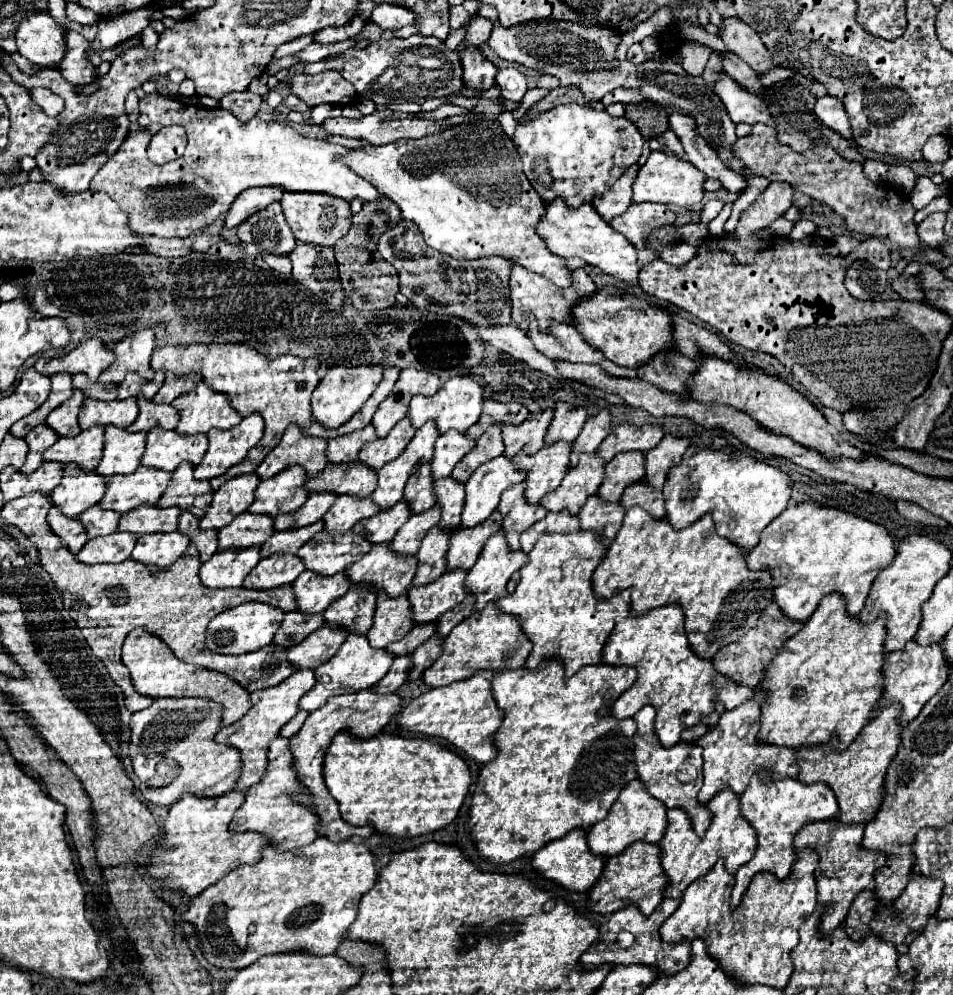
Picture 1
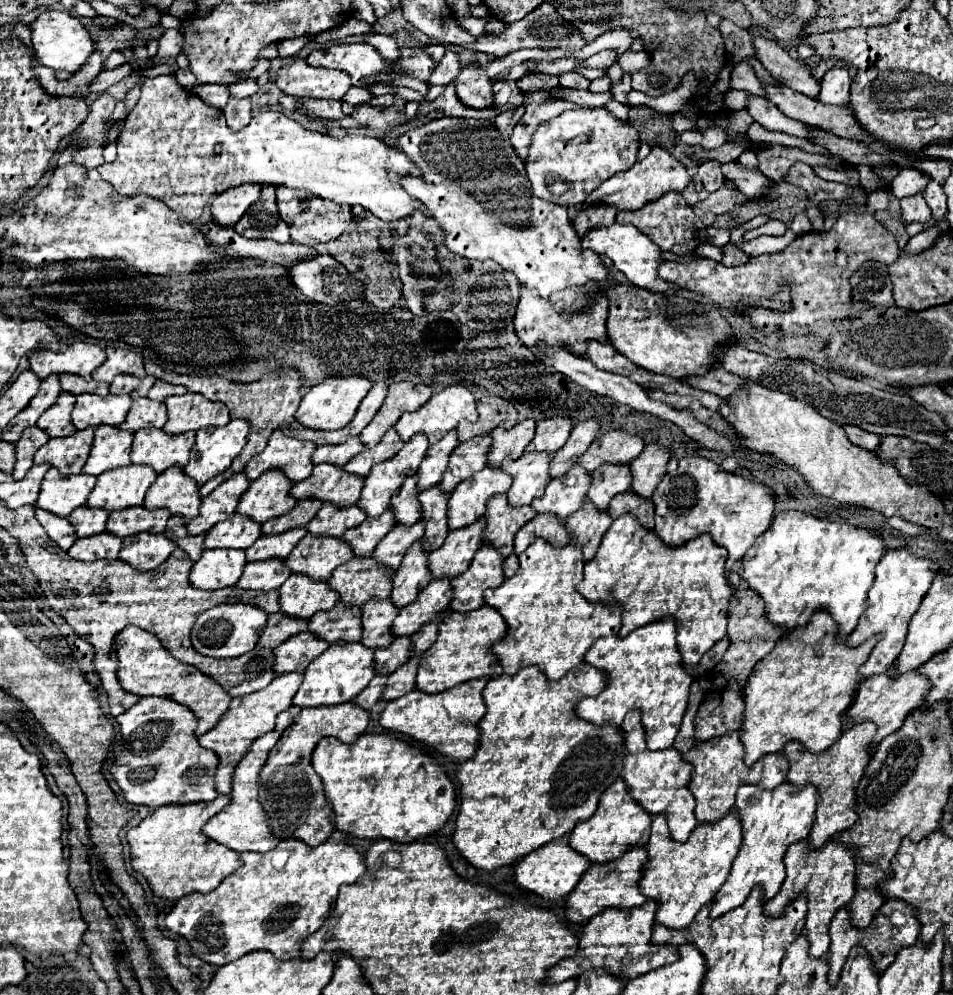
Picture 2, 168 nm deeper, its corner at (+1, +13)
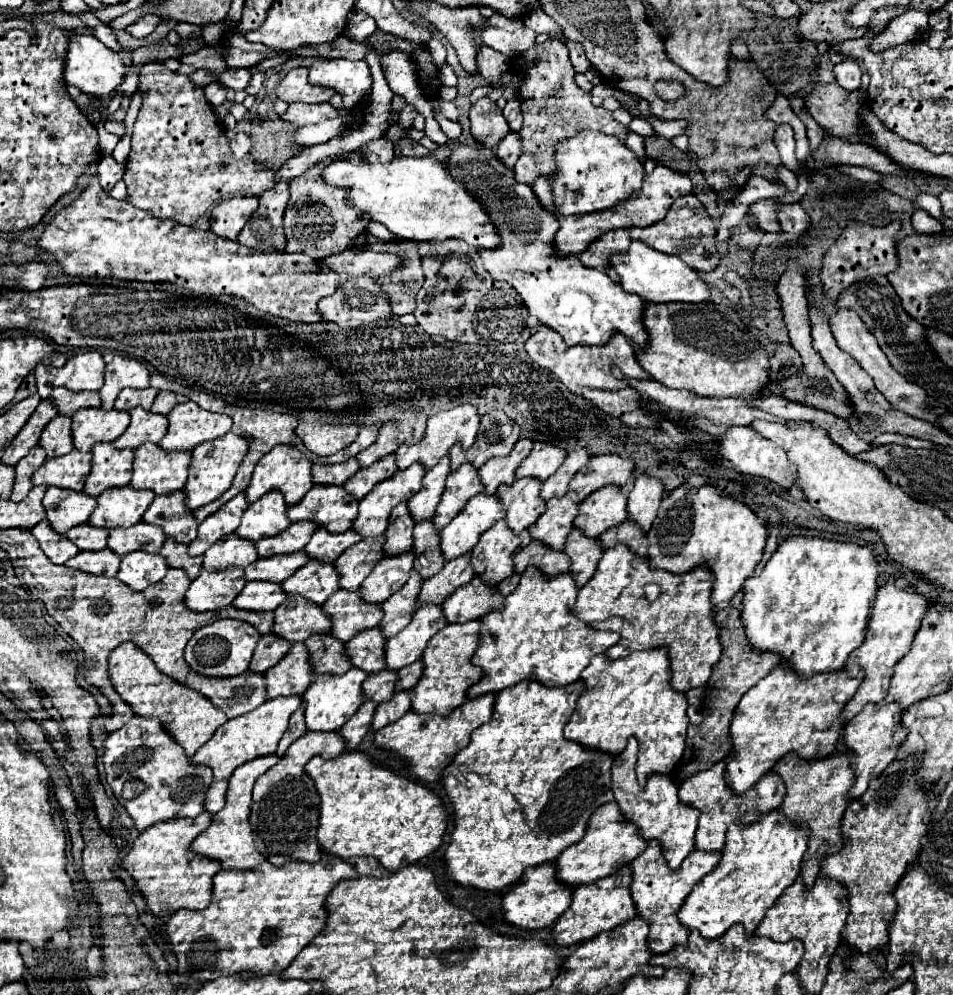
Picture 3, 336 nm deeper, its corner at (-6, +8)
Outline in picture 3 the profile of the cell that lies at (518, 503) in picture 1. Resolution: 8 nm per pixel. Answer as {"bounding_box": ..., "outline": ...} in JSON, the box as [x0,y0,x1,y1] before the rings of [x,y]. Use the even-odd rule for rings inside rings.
{"bounding_box":[472,519,520,585],"outline":[[[504,519],[496,521],[482,533],[478,545],[472,549],[472,567],[486,583],[496,585],[514,573],[514,553],[520,547],[520,537],[506,525]]]}

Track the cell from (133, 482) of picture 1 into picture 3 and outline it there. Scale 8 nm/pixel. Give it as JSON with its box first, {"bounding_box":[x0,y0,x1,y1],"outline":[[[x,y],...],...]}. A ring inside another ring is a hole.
{"bounding_box":[90,485,156,527],"outline":[[[130,485],[122,489],[106,489],[102,497],[98,497],[98,505],[90,515],[90,525],[96,527],[130,527],[138,523],[152,503],[156,495],[150,489],[130,489]]]}

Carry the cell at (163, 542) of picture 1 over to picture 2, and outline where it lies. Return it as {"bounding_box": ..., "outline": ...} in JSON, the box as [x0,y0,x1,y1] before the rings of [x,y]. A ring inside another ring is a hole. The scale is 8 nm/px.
{"bounding_box":[119,536,175,572],"outline":[[[131,536],[131,540],[123,540],[119,560],[131,564],[139,572],[149,572],[161,566],[169,554],[175,550],[175,544],[165,536]]]}

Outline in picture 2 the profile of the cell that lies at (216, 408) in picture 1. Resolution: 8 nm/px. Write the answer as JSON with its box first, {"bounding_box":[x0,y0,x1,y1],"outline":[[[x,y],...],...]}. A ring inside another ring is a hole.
{"bounding_box":[163,394,231,434],"outline":[[[183,394],[165,398],[167,404],[167,424],[163,430],[167,434],[183,434],[183,432],[197,432],[199,428],[209,426],[225,426],[231,418],[225,404],[209,402],[199,394]]]}

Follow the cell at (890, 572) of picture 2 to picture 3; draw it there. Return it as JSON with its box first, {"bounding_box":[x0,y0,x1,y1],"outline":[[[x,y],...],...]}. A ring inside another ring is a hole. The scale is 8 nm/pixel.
{"bounding_box":[842,579,928,721],"outline":[[[888,579],[886,585],[878,589],[878,595],[872,607],[872,619],[868,625],[868,635],[864,643],[858,649],[854,649],[854,653],[848,657],[848,663],[846,663],[846,669],[850,669],[848,671],[850,675],[856,675],[860,669],[864,669],[864,681],[858,687],[856,695],[844,707],[842,711],[844,721],[852,719],[868,701],[878,703],[886,697],[890,679],[894,673],[894,665],[910,651],[912,639],[916,631],[920,629],[920,621],[926,609],[928,609],[928,601],[920,593],[908,593],[906,587],[898,587],[896,579]]]}

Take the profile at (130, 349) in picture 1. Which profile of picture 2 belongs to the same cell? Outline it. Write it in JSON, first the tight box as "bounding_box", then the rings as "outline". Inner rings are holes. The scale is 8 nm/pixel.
{"bounding_box":[93,348,145,384],"outline":[[[107,348],[107,360],[93,372],[93,380],[111,384],[117,374],[131,374],[131,376],[145,376],[143,358],[141,354],[129,348]]]}

